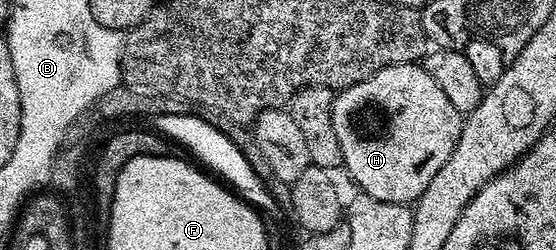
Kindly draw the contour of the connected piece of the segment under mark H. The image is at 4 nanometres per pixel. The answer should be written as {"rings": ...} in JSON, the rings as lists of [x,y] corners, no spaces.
{"rings":[[[419,63],[386,66],[382,70],[378,70],[378,74],[374,74],[354,86],[339,89],[335,93],[332,102],[332,125],[334,126],[334,134],[338,138],[338,146],[342,146],[343,171],[346,170],[352,175],[353,182],[360,187],[359,191],[363,195],[373,196],[382,202],[411,205],[419,200],[420,195],[430,186],[430,181],[434,179],[434,174],[438,174],[438,170],[442,170],[442,166],[446,166],[446,158],[450,158],[450,154],[454,154],[454,146],[458,146],[461,123],[462,114],[458,110],[454,110],[454,105],[451,104],[450,98],[446,98],[446,94],[442,94],[438,82],[434,82],[434,78],[430,78],[430,74],[426,74],[426,70]]]}

